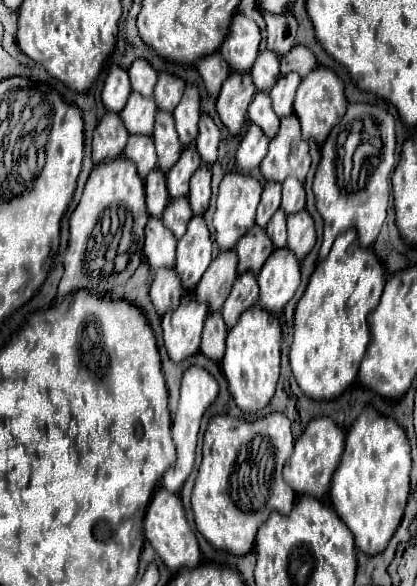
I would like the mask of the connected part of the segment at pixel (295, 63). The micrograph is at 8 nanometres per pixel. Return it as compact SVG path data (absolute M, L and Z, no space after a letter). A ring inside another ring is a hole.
M303 45L293 47L289 53L285 53L285 55L281 57L281 73L283 73L283 75L295 71L295 73L299 73L301 77L305 77L305 75L307 75L311 69L315 69L315 67L317 67L315 55L313 55L307 47L303 47Z

